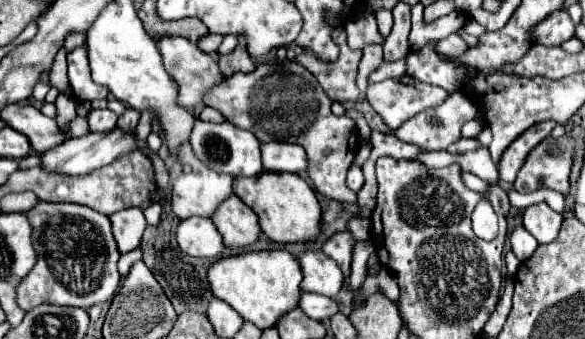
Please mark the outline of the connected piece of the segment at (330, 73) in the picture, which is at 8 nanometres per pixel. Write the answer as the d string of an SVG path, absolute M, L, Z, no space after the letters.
M338 28L334 32L334 42L340 48L338 60L326 64L326 60L318 60L314 52L302 50L302 54L296 54L294 62L308 68L324 88L324 92L336 100L336 102L356 102L360 91L356 86L357 70L362 58L362 50L350 50L346 44L346 32L344 28Z

